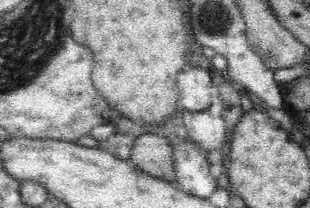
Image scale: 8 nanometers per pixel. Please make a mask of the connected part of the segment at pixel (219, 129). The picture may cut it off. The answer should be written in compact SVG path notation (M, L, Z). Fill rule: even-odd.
M183 110L182 117L190 140L209 151L222 149L226 142L226 126L222 119L216 119L207 110L197 112Z

